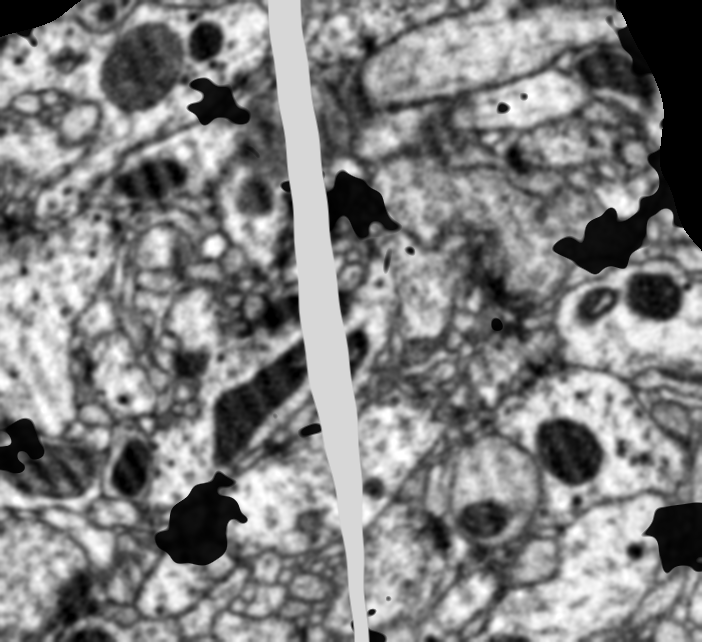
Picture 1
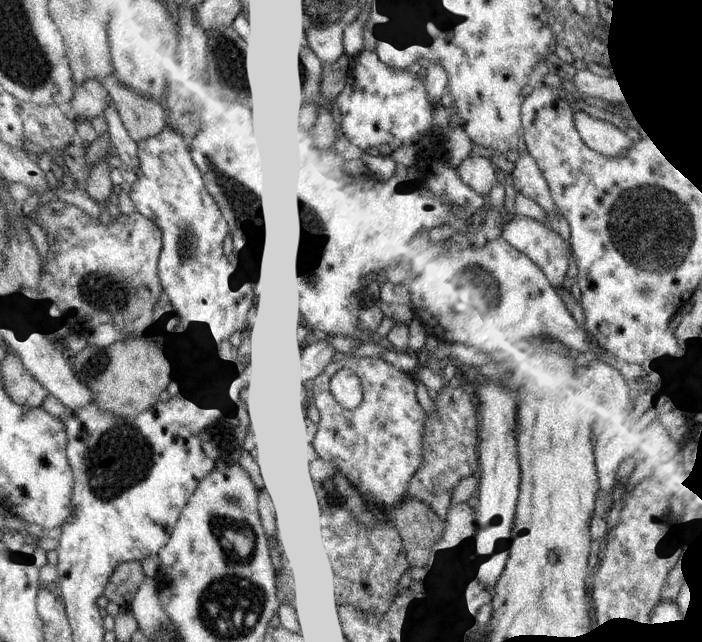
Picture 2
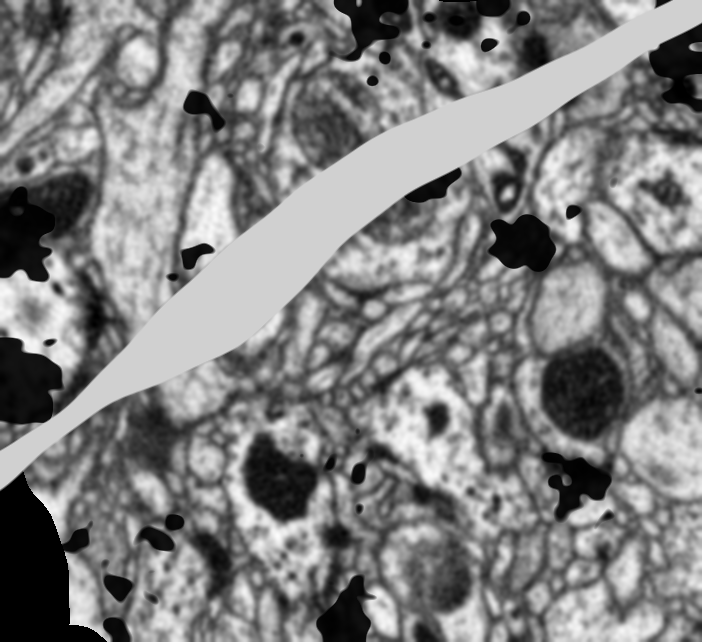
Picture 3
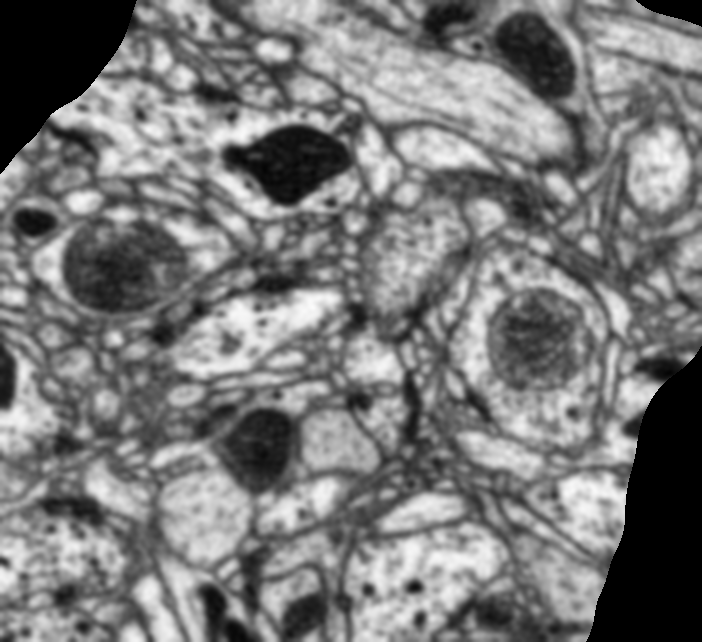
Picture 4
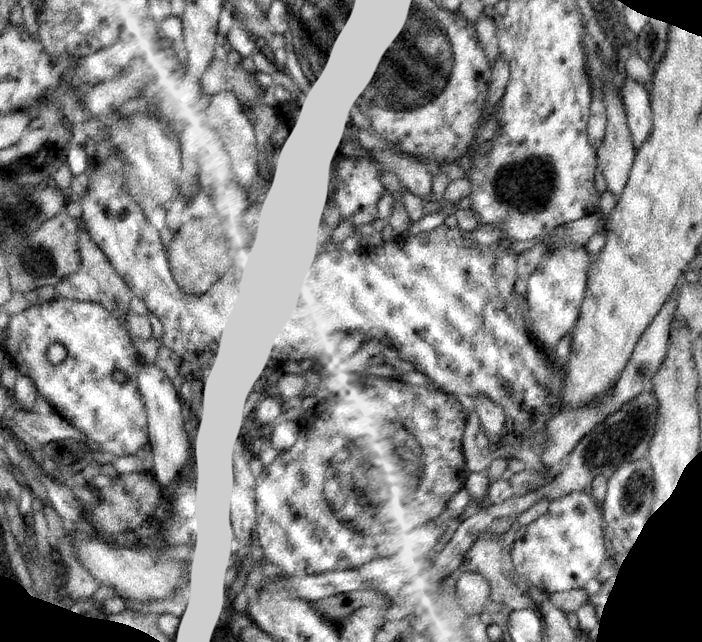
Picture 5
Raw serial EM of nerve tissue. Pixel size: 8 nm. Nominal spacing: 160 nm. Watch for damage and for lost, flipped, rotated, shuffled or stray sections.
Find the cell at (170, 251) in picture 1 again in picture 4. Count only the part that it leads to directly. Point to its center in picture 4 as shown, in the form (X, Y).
(310, 89)

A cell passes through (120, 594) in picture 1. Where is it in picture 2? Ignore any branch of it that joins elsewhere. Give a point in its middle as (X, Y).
(150, 24)

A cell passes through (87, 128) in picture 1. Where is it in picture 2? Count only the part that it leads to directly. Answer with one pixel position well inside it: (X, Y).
(605, 139)

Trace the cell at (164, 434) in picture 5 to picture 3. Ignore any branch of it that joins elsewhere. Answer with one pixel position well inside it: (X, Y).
(616, 242)

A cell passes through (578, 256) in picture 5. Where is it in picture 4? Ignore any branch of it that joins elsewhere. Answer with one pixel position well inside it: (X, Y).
(423, 146)

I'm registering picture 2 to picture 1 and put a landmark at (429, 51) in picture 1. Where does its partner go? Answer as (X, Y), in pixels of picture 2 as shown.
(561, 485)

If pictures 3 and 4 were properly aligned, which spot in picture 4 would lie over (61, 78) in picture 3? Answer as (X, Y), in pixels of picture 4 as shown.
(670, 73)

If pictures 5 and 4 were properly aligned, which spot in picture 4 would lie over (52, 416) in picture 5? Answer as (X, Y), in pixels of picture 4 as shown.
(457, 614)

